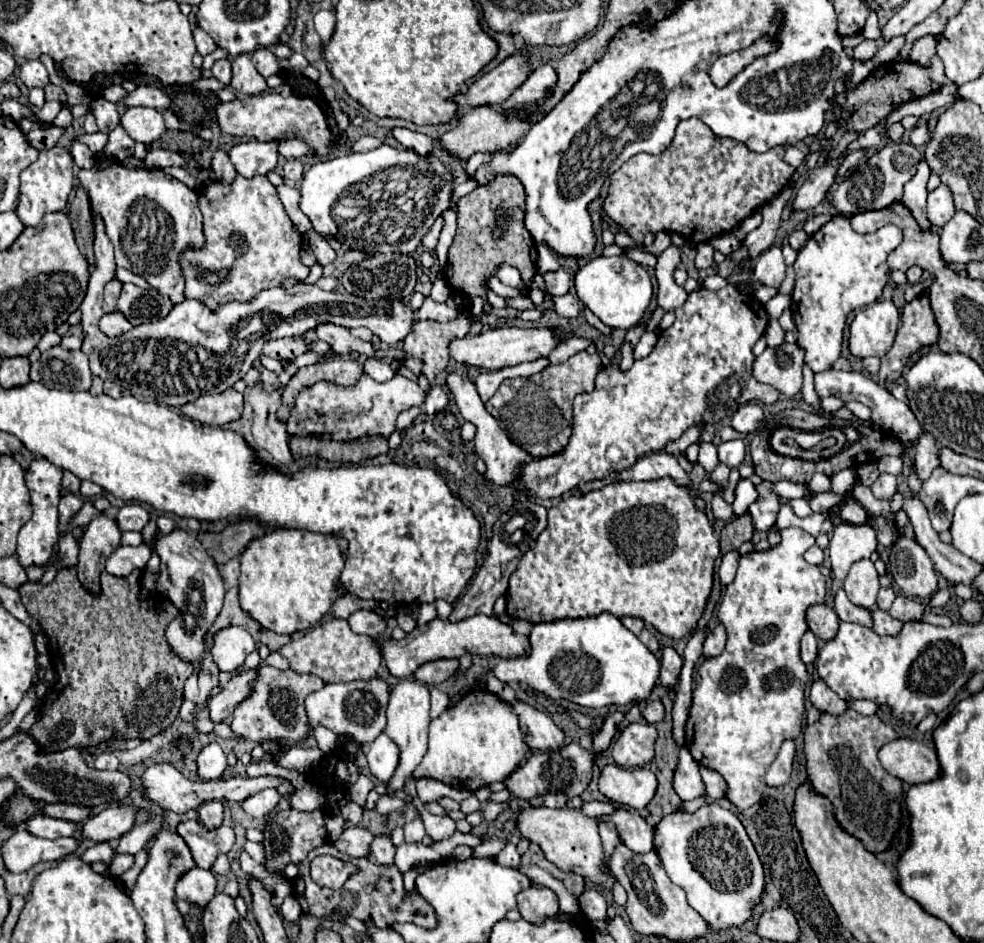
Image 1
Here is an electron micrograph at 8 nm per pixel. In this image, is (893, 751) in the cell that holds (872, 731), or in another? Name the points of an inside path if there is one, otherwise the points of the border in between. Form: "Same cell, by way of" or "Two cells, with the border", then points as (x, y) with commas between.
Two cells, with the border (899, 737), (884, 744), (878, 752), (878, 758), (884, 770), (892, 774), (892, 776), (899, 778), (903, 783)

